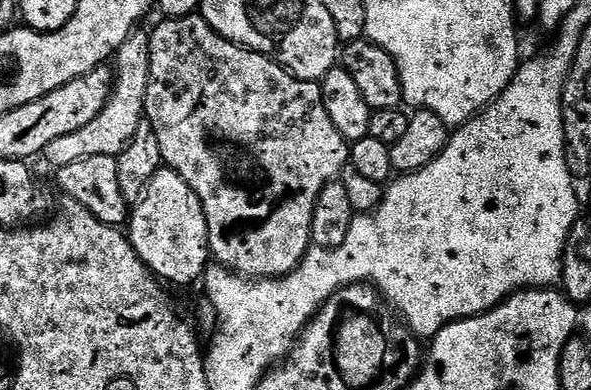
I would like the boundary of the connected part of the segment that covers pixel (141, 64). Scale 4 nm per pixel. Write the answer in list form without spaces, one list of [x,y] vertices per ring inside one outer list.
[[[136,31],[119,48],[113,58],[113,88],[102,111],[91,123],[85,123],[81,131],[73,131],[73,135],[61,135],[61,139],[53,139],[49,147],[42,152],[51,167],[60,169],[65,163],[73,163],[76,159],[89,159],[89,155],[109,155],[118,157],[130,141],[135,138],[137,127],[145,120],[145,95],[149,87],[149,37],[146,32]]]

